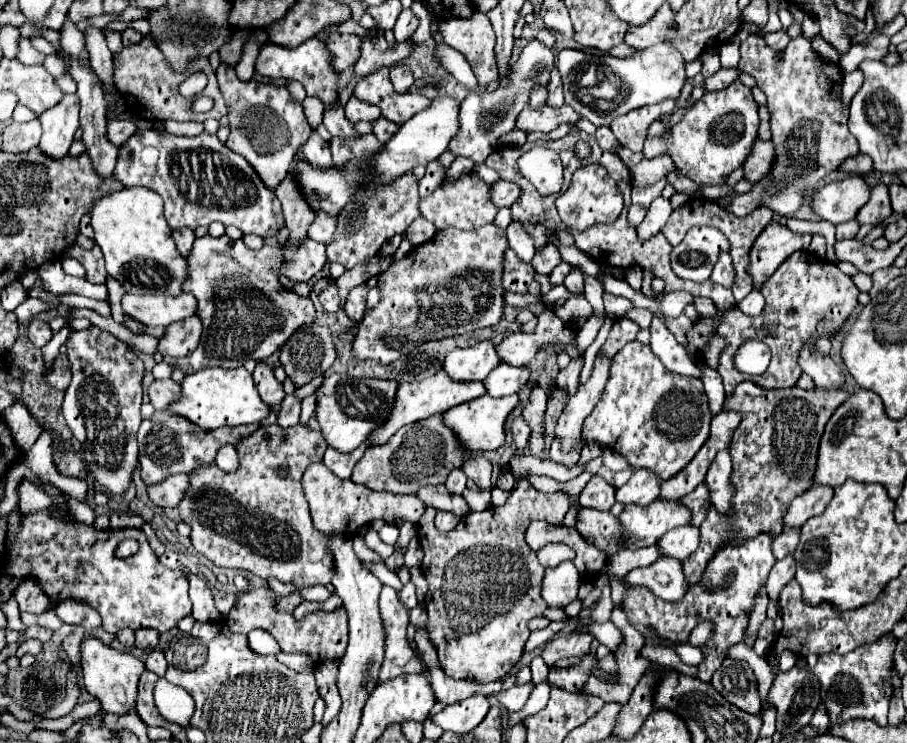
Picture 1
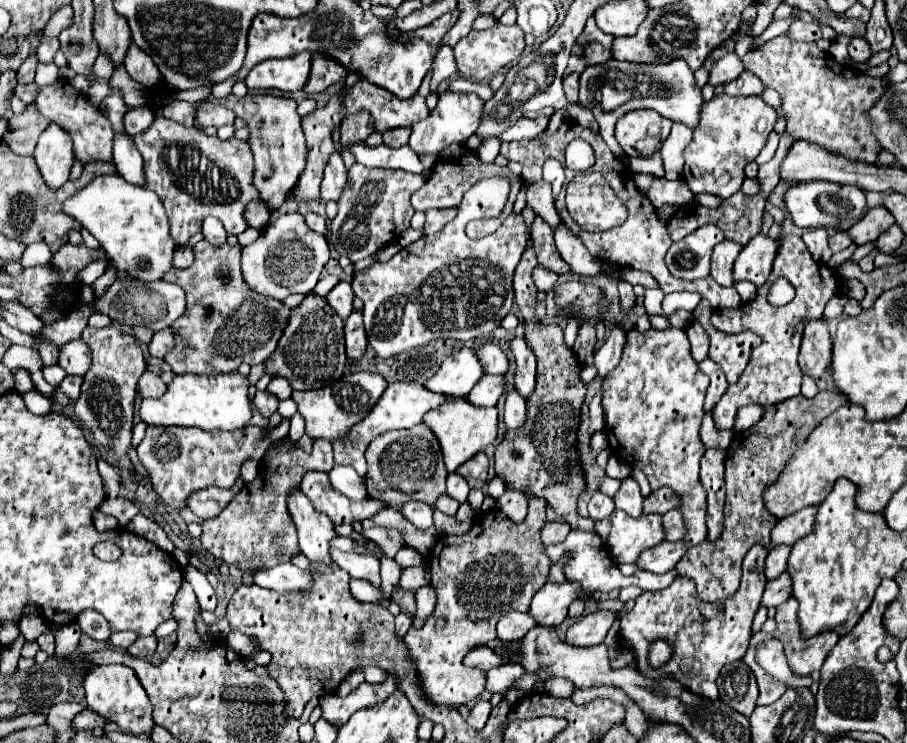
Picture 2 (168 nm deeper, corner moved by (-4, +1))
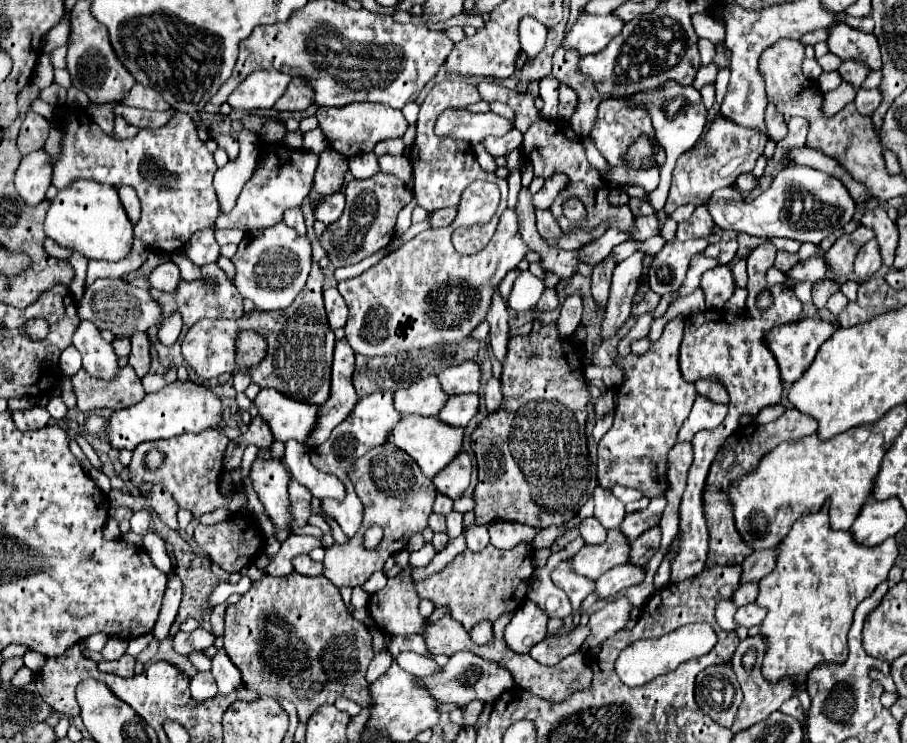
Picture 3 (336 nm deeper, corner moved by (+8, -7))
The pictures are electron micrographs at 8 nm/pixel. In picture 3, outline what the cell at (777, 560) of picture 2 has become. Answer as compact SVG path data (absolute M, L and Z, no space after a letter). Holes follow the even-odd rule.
M741 583L741 587L733 595L733 603L737 607L741 607L741 605L747 605L747 603L755 601L757 595L759 595L757 587L759 587L759 583Z

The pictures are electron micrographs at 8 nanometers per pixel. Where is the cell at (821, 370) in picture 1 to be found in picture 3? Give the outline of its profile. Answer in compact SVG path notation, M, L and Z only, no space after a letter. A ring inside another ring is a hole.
M803 317L797 323L789 323L789 325L777 327L775 331L767 333L767 345L779 363L783 383L791 385L807 371L807 367L815 359L819 347L825 343L825 339L829 339L833 335L835 329L837 329L835 325L831 325L829 321L823 321L821 317Z

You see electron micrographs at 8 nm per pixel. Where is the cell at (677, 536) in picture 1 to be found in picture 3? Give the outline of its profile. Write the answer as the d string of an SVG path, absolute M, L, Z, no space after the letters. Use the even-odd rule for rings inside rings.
M623 563L597 579L595 593L599 593L601 599L609 599L633 585L641 585L643 579L645 579L645 567L633 565L633 563Z

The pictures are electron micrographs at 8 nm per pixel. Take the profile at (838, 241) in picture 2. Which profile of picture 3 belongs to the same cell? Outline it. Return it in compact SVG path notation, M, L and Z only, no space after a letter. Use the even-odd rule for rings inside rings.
M813 255L813 257L809 257L809 259L801 261L801 263L797 263L789 271L789 275L791 275L793 281L811 281L811 283L823 279L825 273L827 273L827 263L825 263L823 257L817 257L817 255Z

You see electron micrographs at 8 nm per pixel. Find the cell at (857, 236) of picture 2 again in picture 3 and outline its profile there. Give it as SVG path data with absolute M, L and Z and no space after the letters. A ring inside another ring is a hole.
M859 225L851 235L841 235L831 249L825 253L827 267L837 275L837 277L849 277L853 273L853 261L857 251L873 239L875 233L869 227Z

